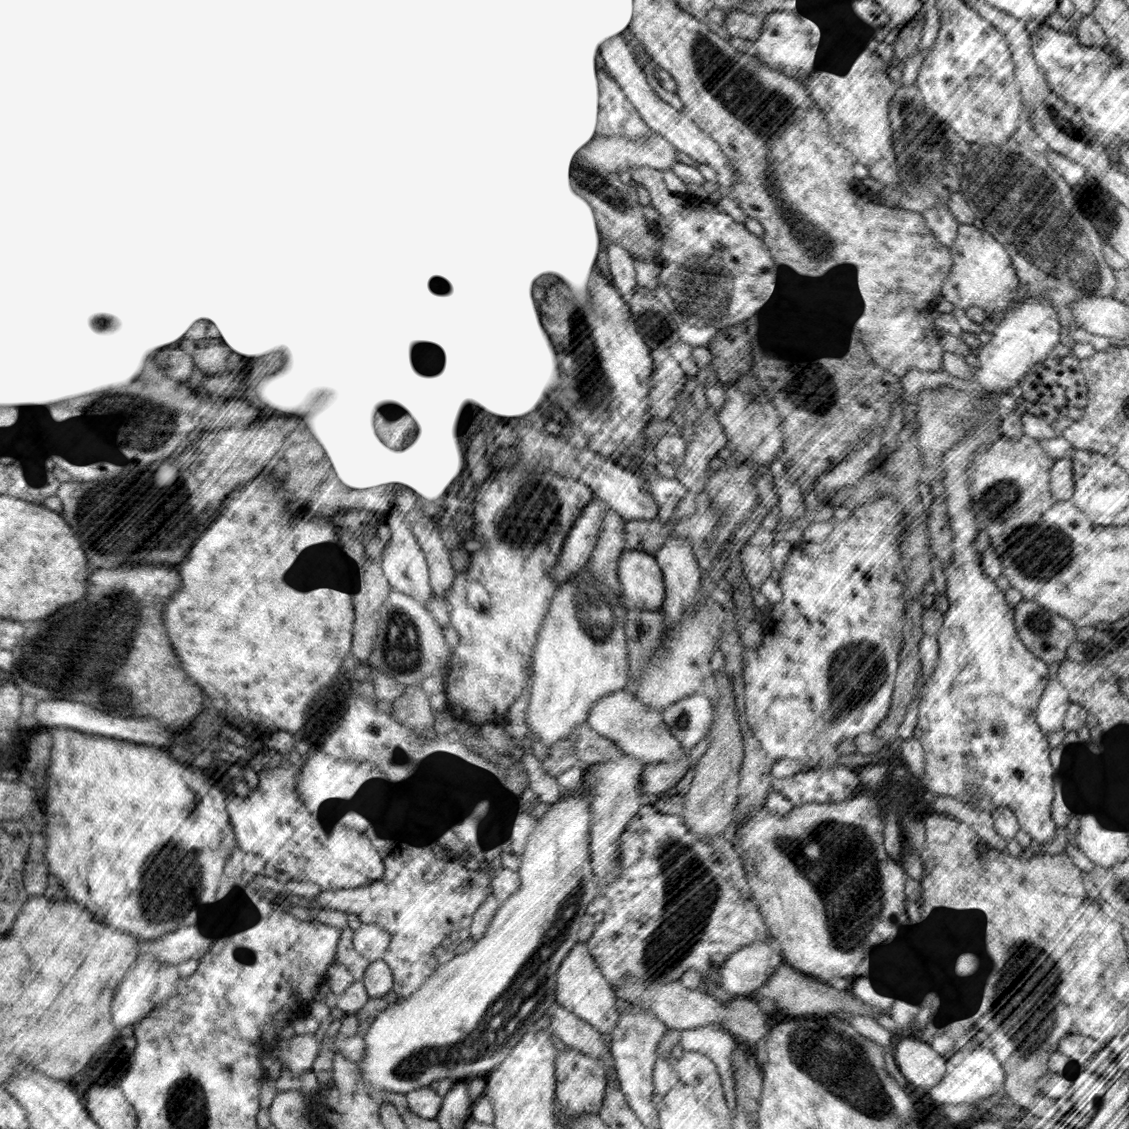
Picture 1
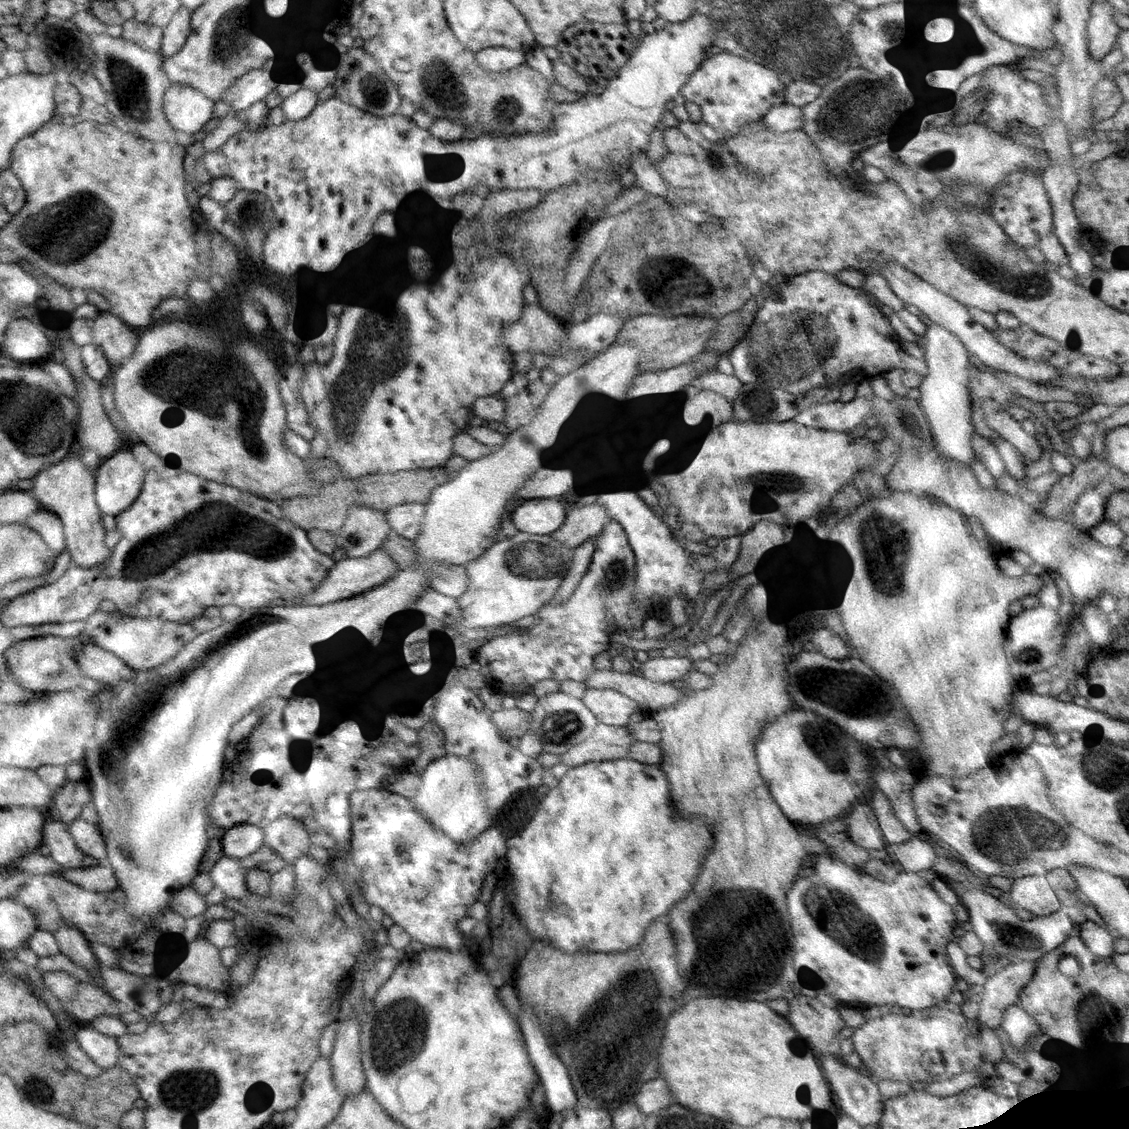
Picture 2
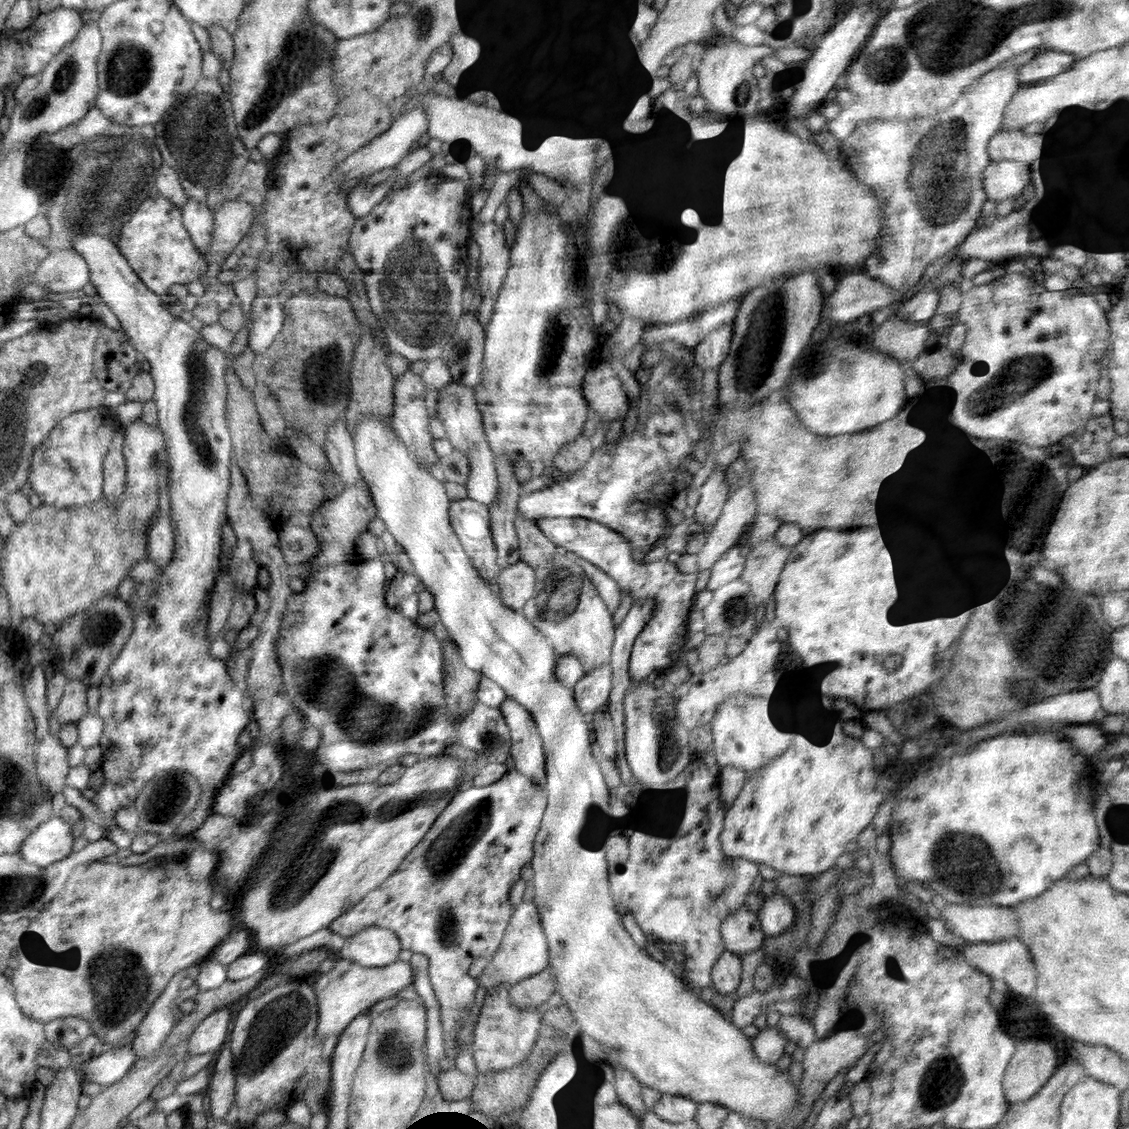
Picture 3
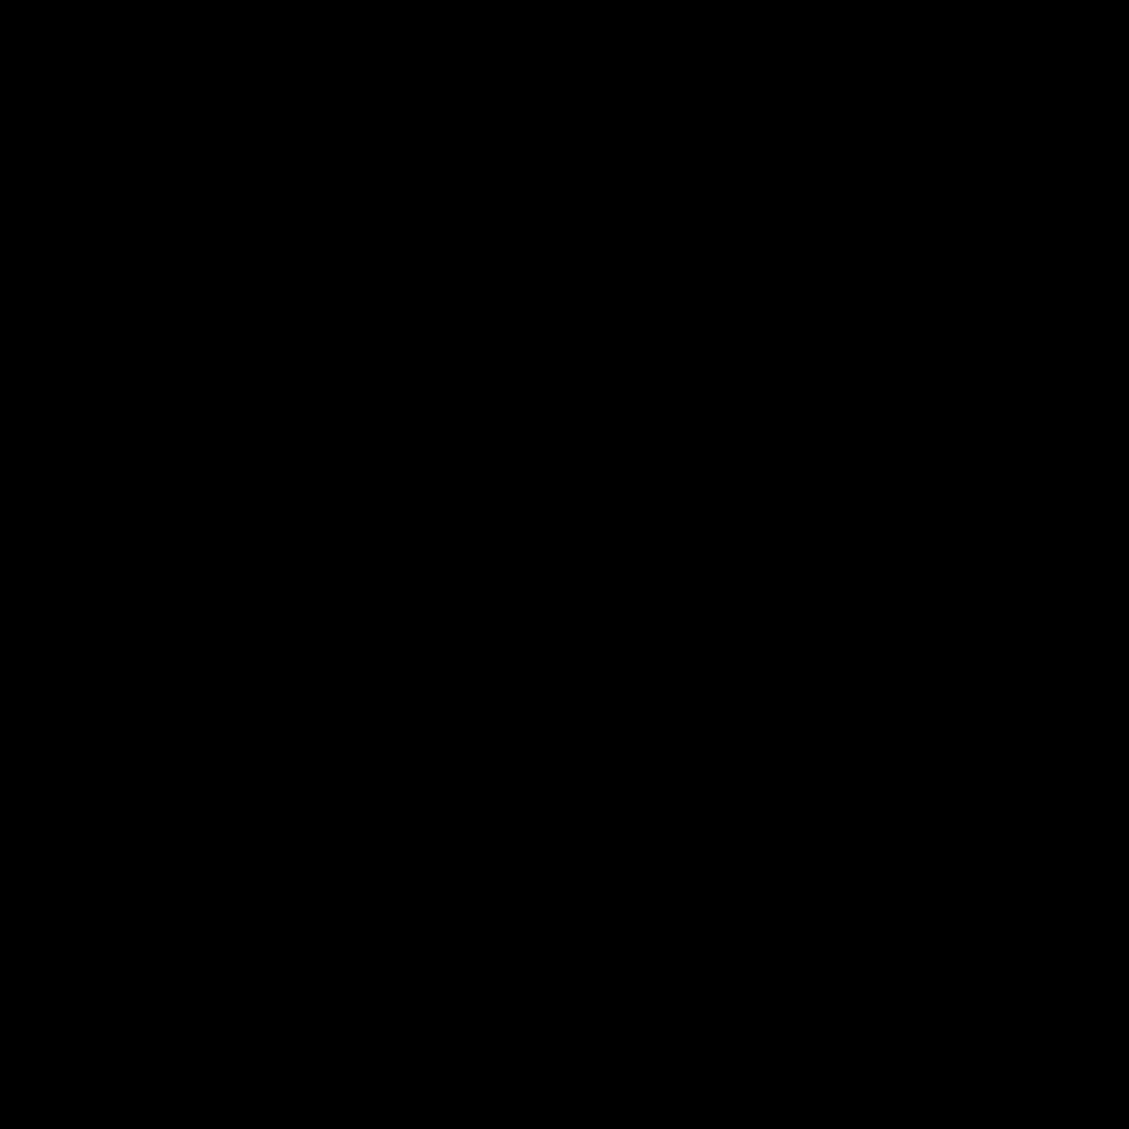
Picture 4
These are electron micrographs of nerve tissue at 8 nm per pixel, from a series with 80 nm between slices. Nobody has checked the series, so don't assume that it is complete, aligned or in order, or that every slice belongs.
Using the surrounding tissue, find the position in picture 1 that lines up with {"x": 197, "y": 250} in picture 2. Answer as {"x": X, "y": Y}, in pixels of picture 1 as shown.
{"x": 962, "y": 861}

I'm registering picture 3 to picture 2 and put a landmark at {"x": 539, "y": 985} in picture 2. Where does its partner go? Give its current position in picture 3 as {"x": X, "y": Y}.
{"x": 963, "y": 697}

